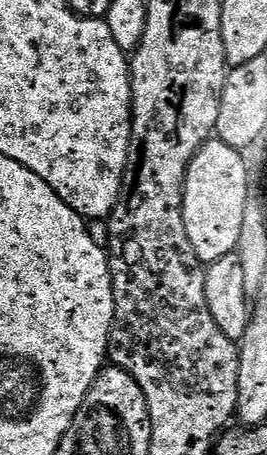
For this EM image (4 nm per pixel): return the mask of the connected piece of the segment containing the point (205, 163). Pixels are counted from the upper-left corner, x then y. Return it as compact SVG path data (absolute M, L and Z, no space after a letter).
M223 138L208 140L193 158L191 168L187 172L187 184L183 187L185 234L189 234L189 242L203 265L213 265L238 249L241 242L241 228L244 225L245 202L246 172L240 149Z

